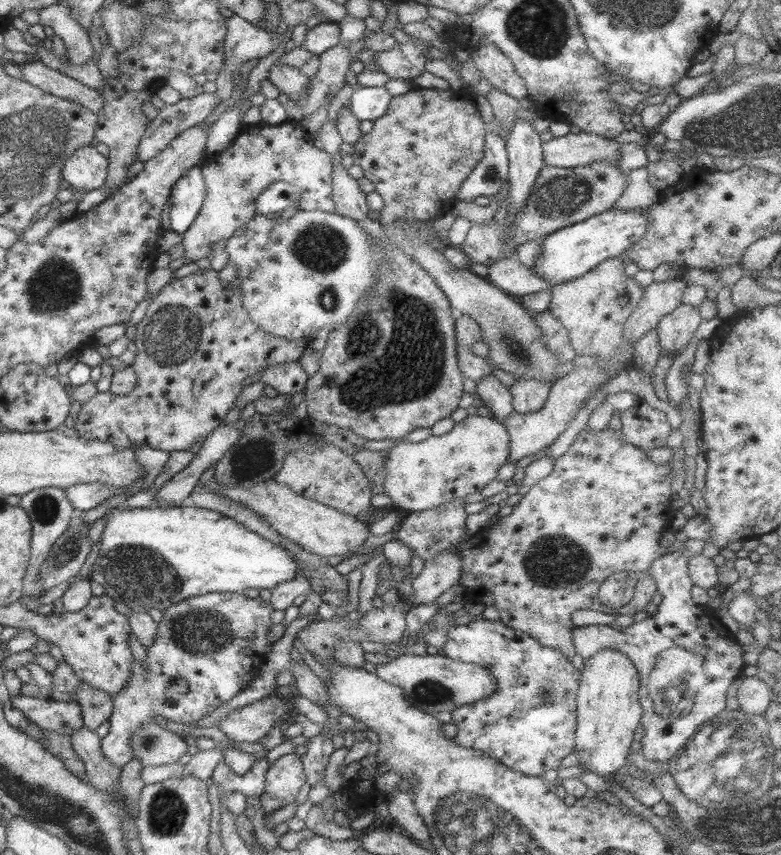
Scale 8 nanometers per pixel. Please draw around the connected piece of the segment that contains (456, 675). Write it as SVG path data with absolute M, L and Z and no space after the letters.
M409 650L384 664L377 664L374 673L380 680L403 692L407 705L426 713L451 712L459 706L477 702L496 690L495 678L487 673L487 669L471 663L453 661L440 653L420 656Z

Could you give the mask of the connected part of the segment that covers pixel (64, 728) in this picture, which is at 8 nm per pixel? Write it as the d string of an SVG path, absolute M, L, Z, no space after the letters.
M17 695L9 698L9 702L42 730L69 737L82 727L80 706L75 701L53 701L41 696Z

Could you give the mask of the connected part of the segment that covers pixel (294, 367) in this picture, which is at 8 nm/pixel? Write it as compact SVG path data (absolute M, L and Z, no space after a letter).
M298 361L288 363L273 363L255 374L254 379L271 386L277 394L291 396L299 390L305 390L305 383L309 376L300 367Z

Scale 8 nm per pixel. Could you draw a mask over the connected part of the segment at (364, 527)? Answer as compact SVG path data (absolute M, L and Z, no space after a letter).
M273 479L253 484L253 486L248 488L240 488L239 486L236 488L226 488L226 486L215 485L213 480L203 486L209 486L213 493L217 492L221 496L225 496L227 500L231 500L231 502L253 510L259 518L263 518L276 531L276 534L281 536L281 539L293 542L293 544L299 546L302 550L313 555L318 555L323 560L326 560L330 556L342 556L342 559L349 558L350 553L353 553L357 547L363 545L366 540L366 534L369 532L369 524L366 524L365 519L343 514L334 508L319 504L308 498L303 498L301 495L293 493L287 486L274 482Z

